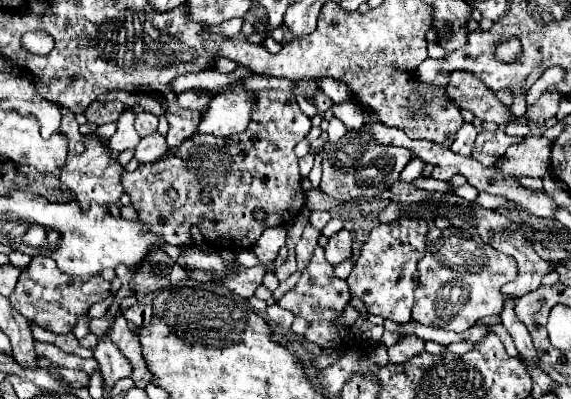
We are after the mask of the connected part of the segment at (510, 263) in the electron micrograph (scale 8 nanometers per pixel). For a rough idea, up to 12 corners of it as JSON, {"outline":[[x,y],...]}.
{"outline":[[429,229],[411,319],[463,333],[499,315],[513,257]]}

